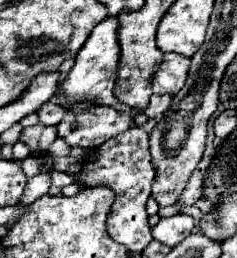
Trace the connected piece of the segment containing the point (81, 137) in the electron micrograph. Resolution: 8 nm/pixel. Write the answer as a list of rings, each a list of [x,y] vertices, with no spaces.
[[[94,106],[82,114],[68,110],[58,124],[58,136],[66,140],[66,144],[72,148],[96,148],[130,128],[132,116],[136,112],[138,110],[132,110],[130,114],[120,114],[110,106]]]

